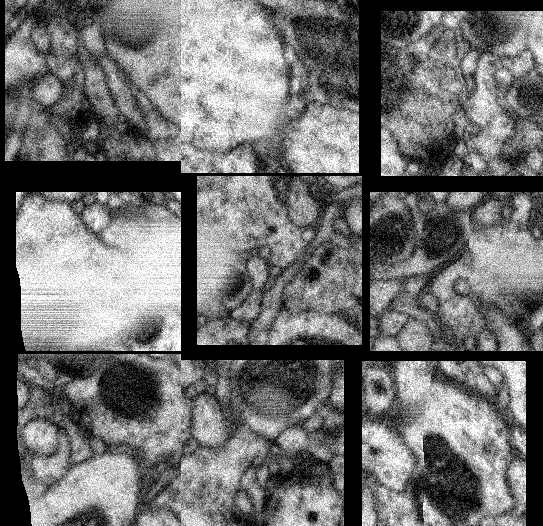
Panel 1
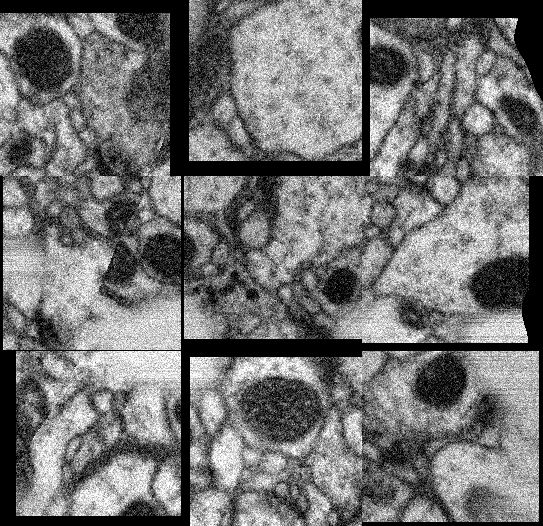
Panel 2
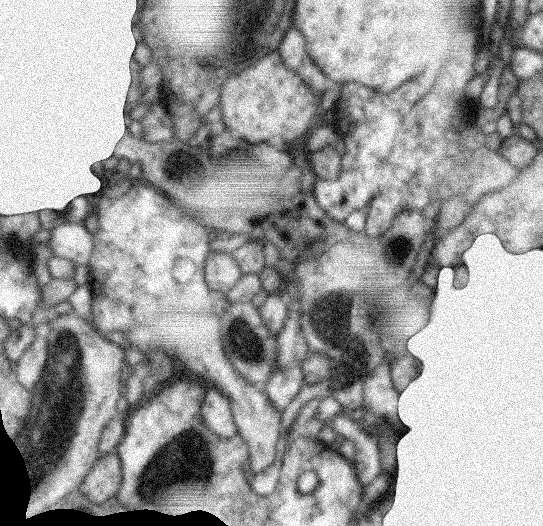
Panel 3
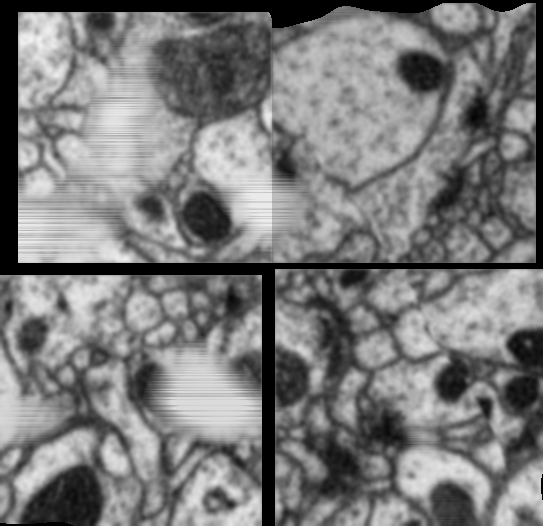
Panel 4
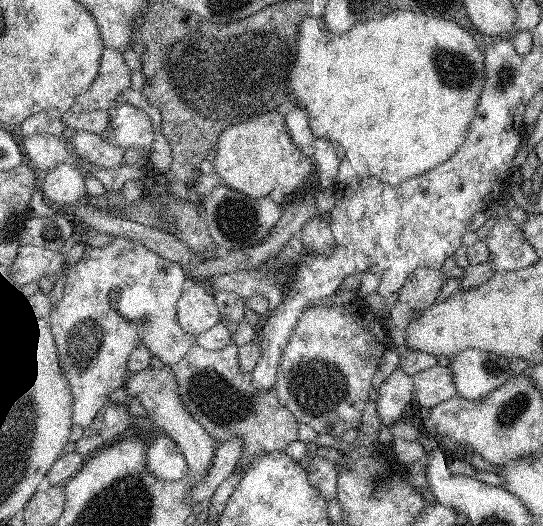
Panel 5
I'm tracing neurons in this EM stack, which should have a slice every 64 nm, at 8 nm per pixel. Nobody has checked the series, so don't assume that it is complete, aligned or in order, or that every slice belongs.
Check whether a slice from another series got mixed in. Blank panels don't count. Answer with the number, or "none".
none

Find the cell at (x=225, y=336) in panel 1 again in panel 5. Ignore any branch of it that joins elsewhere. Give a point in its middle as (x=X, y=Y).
(x=434, y=386)

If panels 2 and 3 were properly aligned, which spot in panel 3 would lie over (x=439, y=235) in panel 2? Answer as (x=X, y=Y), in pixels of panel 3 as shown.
(x=510, y=200)

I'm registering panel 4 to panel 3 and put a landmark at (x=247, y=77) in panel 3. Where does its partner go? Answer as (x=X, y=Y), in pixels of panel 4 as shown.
(x=220, y=125)

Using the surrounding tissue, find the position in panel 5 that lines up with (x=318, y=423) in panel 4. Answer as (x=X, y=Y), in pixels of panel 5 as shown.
(x=358, y=430)

